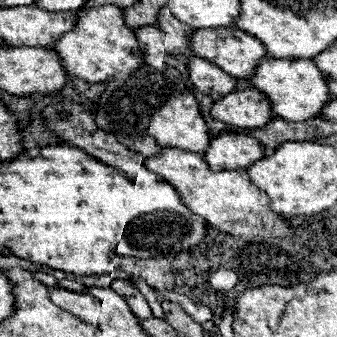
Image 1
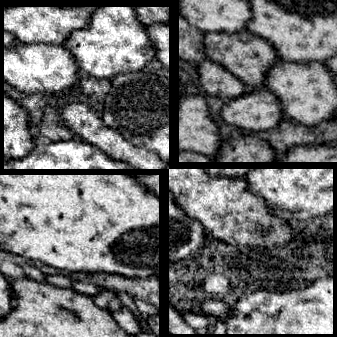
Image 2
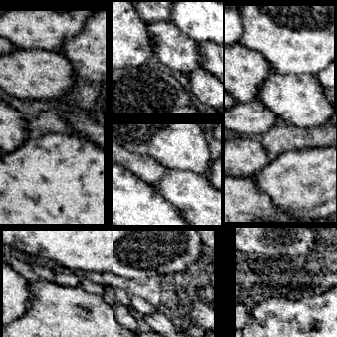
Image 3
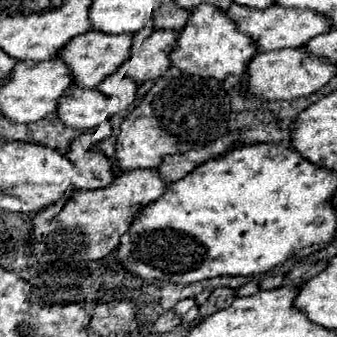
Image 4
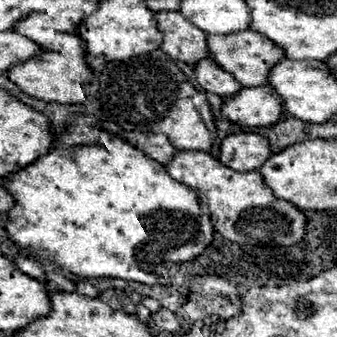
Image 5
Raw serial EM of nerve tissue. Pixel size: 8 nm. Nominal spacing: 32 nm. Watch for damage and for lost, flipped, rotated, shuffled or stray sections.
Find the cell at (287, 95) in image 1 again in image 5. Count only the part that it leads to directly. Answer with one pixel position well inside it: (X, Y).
(310, 92)

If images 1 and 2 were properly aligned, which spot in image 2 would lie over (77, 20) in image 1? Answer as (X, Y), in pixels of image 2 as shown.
(83, 16)

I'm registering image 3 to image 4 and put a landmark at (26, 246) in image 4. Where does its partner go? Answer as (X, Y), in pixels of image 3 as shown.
(324, 258)

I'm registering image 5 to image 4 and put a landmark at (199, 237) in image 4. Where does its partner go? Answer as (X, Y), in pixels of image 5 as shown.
(139, 238)

